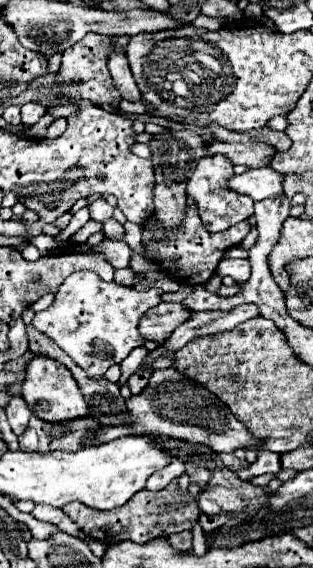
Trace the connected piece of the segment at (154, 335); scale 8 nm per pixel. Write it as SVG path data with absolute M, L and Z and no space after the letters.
M162 301L158 307L152 307L150 311L146 311L146 315L142 315L140 335L148 341L162 345L172 335L172 331L178 325L182 325L190 315L192 315L192 311L188 311L180 303Z

